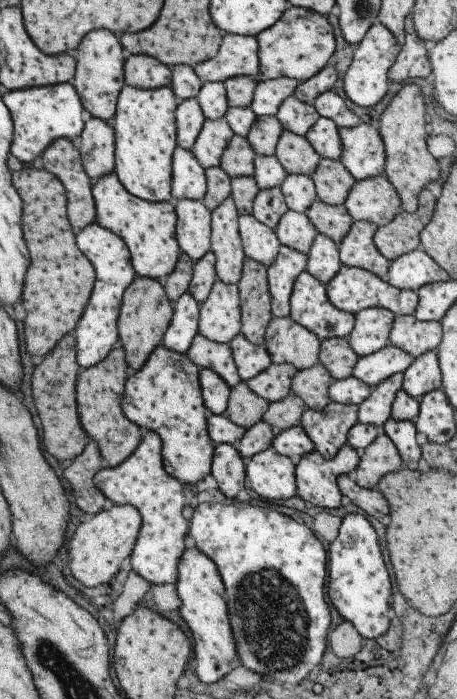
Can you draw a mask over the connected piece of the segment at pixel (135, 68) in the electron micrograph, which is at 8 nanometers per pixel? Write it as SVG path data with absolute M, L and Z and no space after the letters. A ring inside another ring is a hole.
M128 54L125 62L125 84L143 89L170 87L171 67L148 55Z

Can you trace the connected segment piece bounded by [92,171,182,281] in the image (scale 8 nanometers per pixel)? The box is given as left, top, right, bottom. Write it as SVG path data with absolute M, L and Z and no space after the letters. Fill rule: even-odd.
M114 171L102 175L92 185L93 199L96 205L95 221L122 237L122 240L128 245L131 261L138 276L163 281L174 270L182 253L177 241L177 234L175 233L177 214L174 202L162 201L155 203L130 194Z

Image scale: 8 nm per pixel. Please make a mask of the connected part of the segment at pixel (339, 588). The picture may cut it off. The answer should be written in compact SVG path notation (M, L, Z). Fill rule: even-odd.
M348 513L341 520L338 536L328 550L327 568L330 602L344 621L351 622L362 638L376 638L390 626L390 577L382 559L372 524L362 514Z

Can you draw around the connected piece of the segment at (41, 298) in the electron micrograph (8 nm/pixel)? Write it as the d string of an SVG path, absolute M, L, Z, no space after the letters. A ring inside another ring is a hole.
M24 165L18 176L12 172L14 188L24 200L24 216L22 216L22 230L30 250L30 268L26 272L26 288L22 294L22 304L26 310L26 344L32 356L46 356L56 343L66 334L74 333L76 323L82 316L89 301L95 280L95 270L88 257L78 248L75 241L76 232L72 230L67 215L67 196L62 181L46 169L38 170L32 165Z

